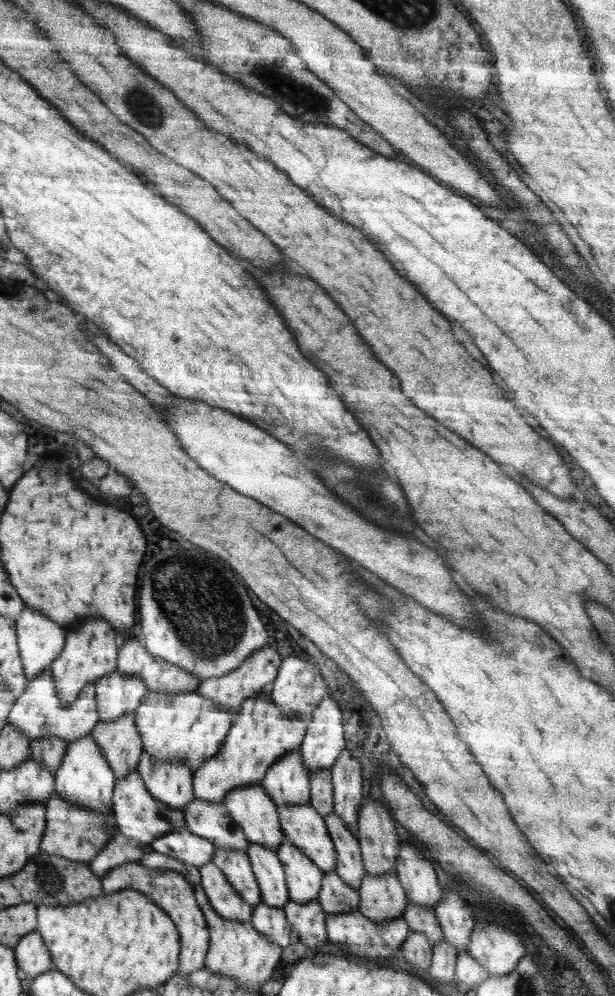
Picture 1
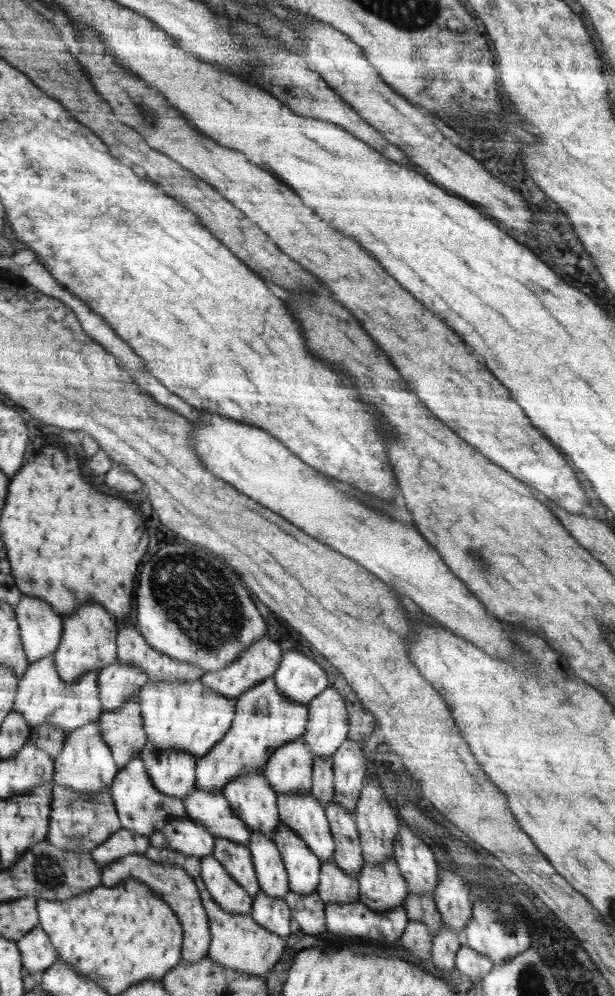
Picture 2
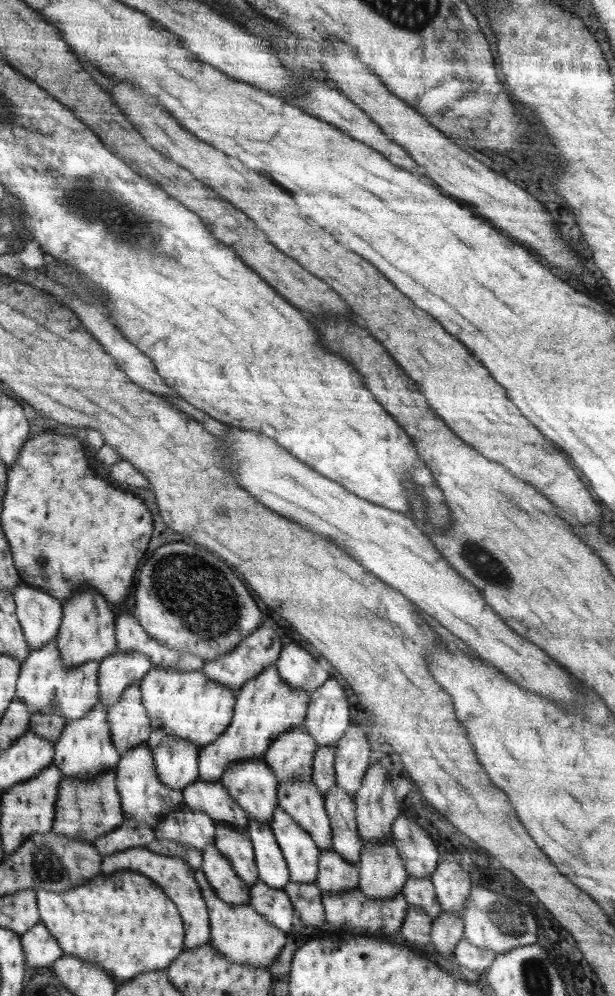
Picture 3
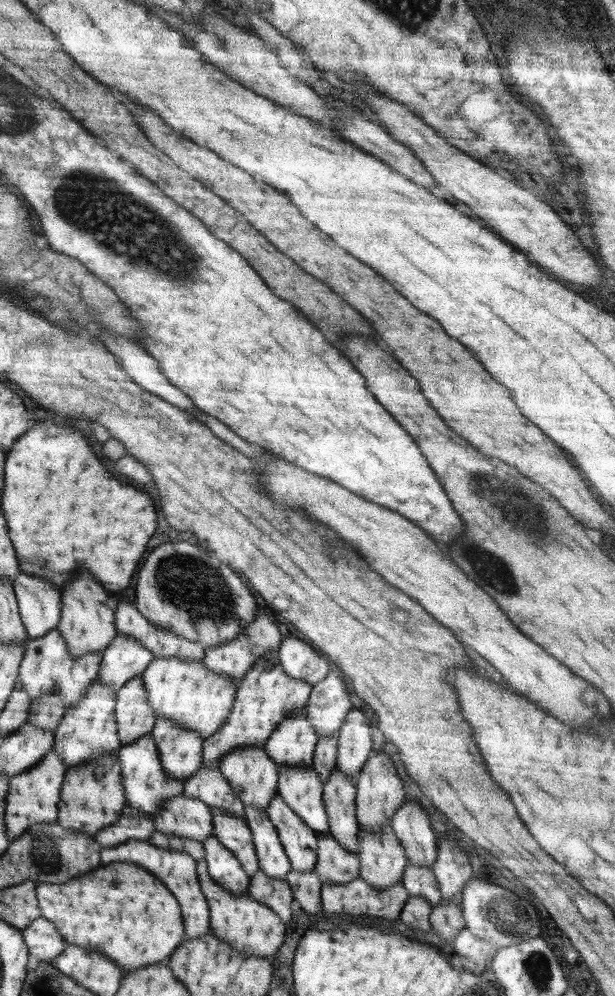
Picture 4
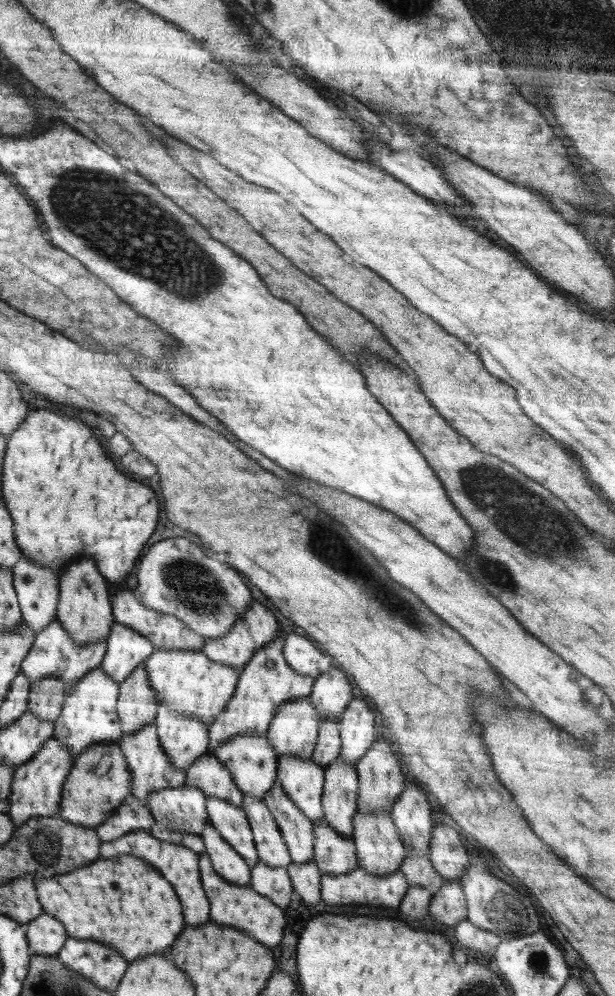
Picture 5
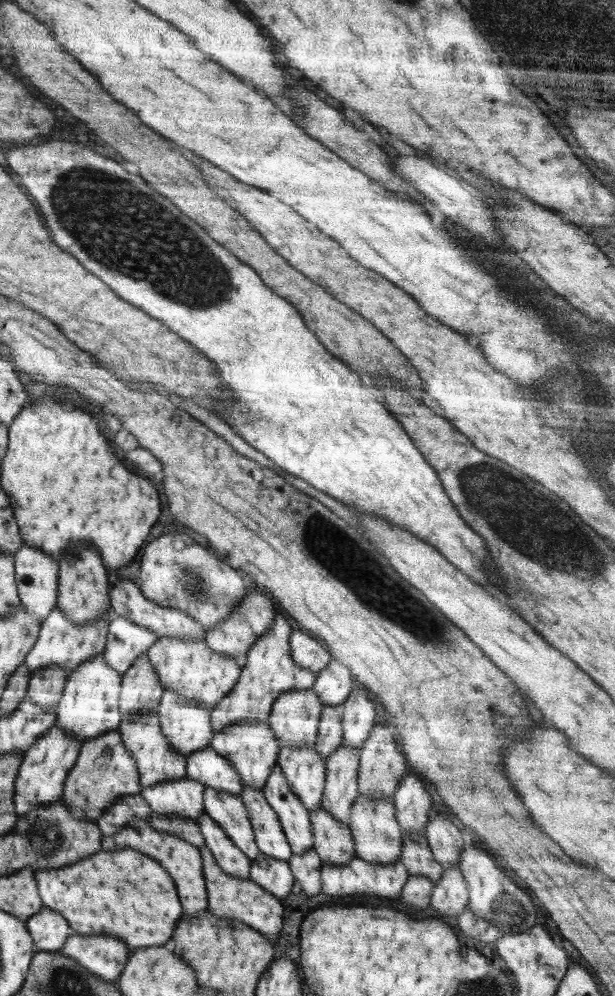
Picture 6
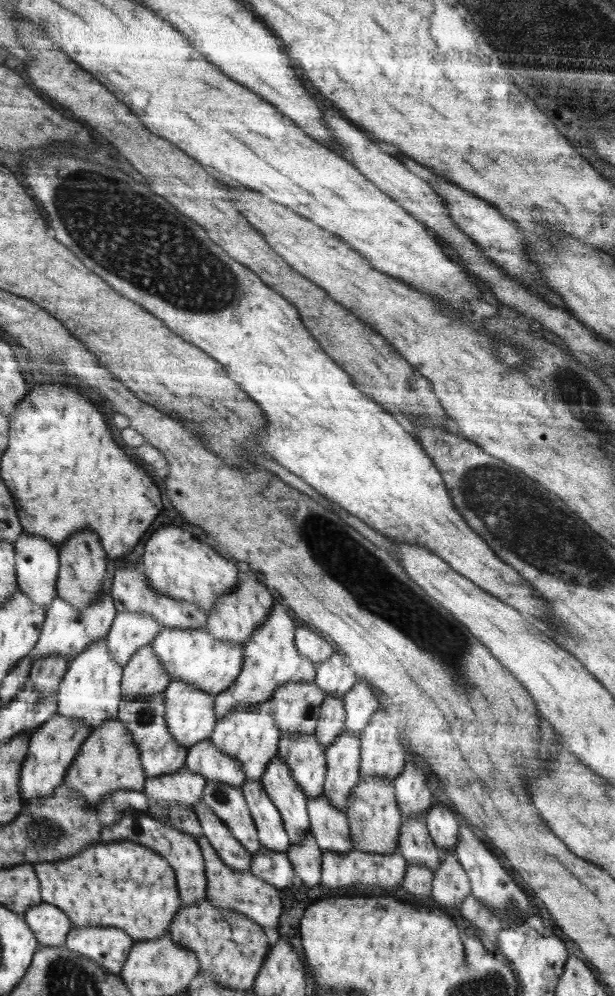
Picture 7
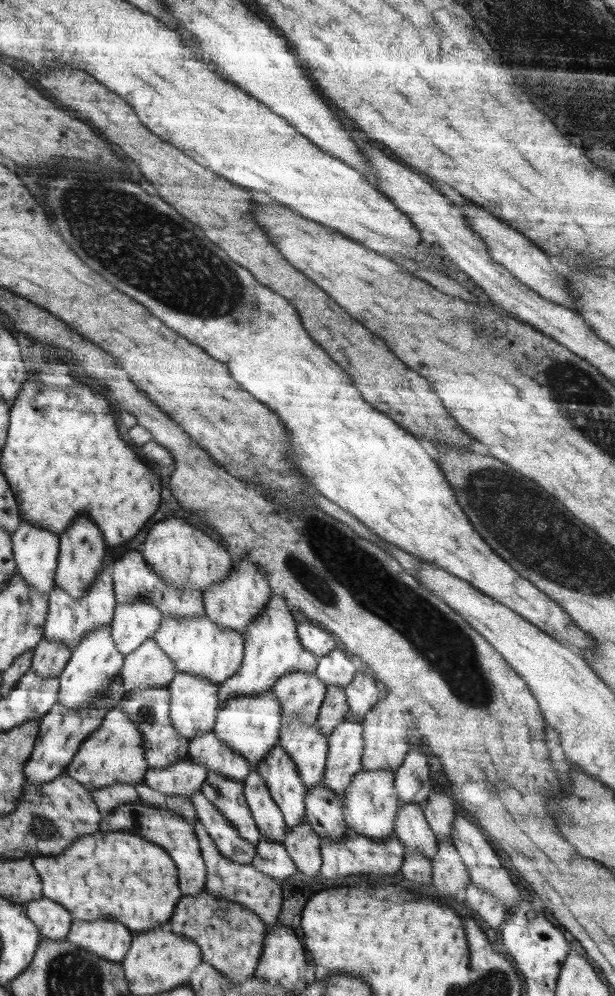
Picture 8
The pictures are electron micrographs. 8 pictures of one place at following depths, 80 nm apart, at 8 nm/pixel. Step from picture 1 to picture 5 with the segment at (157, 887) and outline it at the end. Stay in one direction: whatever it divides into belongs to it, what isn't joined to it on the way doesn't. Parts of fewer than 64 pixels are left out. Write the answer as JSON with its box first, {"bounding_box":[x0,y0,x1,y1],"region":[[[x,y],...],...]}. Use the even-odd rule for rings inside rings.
{"bounding_box":[102,832,210,928],"region":[[[130,832],[114,842],[102,842],[102,852],[104,858],[112,858],[116,854],[132,854],[136,858],[146,860],[148,864],[152,864],[154,868],[158,868],[159,872],[171,882],[175,892],[178,894],[179,900],[182,900],[183,916],[186,918],[186,926],[196,928],[208,924],[210,901],[205,895],[200,882],[199,855],[192,852],[191,849],[184,848],[183,845],[170,844],[168,841],[160,841],[152,832]]]}

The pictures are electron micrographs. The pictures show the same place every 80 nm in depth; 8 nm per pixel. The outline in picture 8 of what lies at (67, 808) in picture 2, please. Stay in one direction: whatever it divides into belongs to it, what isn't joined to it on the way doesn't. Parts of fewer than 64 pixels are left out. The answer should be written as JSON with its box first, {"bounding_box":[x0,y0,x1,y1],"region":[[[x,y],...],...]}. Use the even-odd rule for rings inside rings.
{"bounding_box":[66,705,150,794],"region":[[[122,705],[116,706],[107,712],[107,716],[104,716],[103,724],[94,734],[88,736],[86,742],[79,748],[78,754],[71,760],[70,766],[66,768],[66,772],[81,785],[88,788],[92,794],[96,789],[110,786],[112,783],[123,782],[136,786],[138,783],[143,782],[144,778],[146,778],[146,772],[150,770],[145,756],[144,740],[145,738],[140,732],[140,728],[125,713]]]}

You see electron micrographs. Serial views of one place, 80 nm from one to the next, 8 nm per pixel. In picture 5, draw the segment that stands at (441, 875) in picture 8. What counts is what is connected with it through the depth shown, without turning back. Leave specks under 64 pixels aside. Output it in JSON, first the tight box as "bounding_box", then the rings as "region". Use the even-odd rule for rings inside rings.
{"bounding_box":[429,882,467,929],"region":[[[450,882],[430,899],[429,915],[448,929],[466,919],[467,902],[459,882]]]}

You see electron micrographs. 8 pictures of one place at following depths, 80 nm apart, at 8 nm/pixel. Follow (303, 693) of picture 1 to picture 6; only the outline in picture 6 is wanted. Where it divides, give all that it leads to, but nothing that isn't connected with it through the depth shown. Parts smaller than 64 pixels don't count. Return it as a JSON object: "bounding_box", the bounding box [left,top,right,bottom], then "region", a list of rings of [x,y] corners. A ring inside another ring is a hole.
{"bounding_box":[290,631,331,674],"region":[[[302,631],[293,632],[290,638],[291,652],[297,665],[310,669],[314,674],[326,668],[331,654],[318,638]]]}

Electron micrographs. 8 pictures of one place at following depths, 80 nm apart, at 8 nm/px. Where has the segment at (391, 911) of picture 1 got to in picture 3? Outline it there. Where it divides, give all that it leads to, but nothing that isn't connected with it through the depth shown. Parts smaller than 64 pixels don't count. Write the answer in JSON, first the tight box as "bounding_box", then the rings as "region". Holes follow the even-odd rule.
{"bounding_box":[359,838,407,899],"region":[[[390,838],[378,848],[363,848],[359,888],[369,899],[394,899],[407,886],[406,863]]]}

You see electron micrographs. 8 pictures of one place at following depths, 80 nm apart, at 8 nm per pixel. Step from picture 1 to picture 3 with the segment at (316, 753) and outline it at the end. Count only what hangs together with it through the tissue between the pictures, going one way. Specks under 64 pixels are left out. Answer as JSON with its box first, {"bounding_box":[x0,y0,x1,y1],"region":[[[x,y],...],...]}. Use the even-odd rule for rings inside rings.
{"bounding_box":[304,677,351,747],"region":[[[332,677],[309,696],[304,726],[315,737],[318,747],[335,746],[351,723],[349,702],[342,685]]]}

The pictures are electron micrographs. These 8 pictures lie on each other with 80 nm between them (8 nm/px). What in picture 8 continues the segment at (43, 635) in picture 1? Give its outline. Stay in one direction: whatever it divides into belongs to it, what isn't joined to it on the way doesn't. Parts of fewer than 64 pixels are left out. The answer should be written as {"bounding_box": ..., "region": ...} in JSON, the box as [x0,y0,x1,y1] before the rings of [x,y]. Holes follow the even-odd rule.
{"bounding_box":[11,521,59,597],"region":[[[22,521],[18,530],[11,534],[14,542],[15,563],[17,572],[37,591],[49,597],[49,592],[55,587],[55,572],[59,564],[59,536],[52,534],[50,529]]]}

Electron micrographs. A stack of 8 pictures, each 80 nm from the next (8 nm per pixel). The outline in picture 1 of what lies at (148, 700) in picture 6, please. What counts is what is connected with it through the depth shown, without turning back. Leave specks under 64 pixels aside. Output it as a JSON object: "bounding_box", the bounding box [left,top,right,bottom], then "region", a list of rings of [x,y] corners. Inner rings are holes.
{"bounding_box":[91,710,144,780],"region":[[[135,710],[108,722],[100,720],[91,735],[103,749],[108,764],[114,769],[116,780],[126,779],[136,770],[144,750],[143,737],[135,723]]]}

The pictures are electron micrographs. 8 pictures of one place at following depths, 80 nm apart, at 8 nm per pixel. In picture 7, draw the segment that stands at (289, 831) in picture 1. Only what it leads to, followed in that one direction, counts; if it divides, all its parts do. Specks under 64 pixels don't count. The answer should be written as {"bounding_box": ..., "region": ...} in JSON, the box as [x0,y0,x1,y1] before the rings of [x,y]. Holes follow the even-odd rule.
{"bounding_box":[278,735,326,800],"region":[[[282,735],[278,754],[291,768],[292,776],[308,800],[323,794],[326,776],[325,748],[312,735]]]}

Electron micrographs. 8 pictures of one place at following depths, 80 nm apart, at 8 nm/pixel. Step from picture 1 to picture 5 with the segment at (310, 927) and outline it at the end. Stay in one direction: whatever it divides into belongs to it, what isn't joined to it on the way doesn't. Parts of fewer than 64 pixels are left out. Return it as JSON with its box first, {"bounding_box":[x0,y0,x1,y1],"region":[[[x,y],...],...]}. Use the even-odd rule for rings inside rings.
{"bounding_box":[287,859,321,907],"region":[[[310,859],[304,864],[296,864],[292,861],[287,866],[288,878],[292,882],[303,903],[314,907],[321,901],[321,874],[315,859]]]}

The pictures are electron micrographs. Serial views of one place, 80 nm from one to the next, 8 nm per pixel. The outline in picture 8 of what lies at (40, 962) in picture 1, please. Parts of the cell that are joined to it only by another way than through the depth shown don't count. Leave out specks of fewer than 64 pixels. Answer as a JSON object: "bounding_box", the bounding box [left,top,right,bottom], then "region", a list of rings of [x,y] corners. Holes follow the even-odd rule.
{"bounding_box":[26,897,74,940],"region":[[[46,897],[31,900],[26,904],[26,910],[45,939],[62,940],[70,934],[74,922],[72,914],[56,901]]]}

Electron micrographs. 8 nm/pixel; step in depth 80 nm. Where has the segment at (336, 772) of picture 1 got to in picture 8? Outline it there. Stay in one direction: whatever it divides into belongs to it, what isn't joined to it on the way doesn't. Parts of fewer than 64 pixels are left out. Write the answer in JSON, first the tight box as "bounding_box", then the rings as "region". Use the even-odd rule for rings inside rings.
{"bounding_box":[344,671,379,722],"region":[[[355,671],[354,678],[345,686],[344,692],[349,704],[349,712],[361,722],[371,706],[379,701],[375,678],[366,671]]]}

